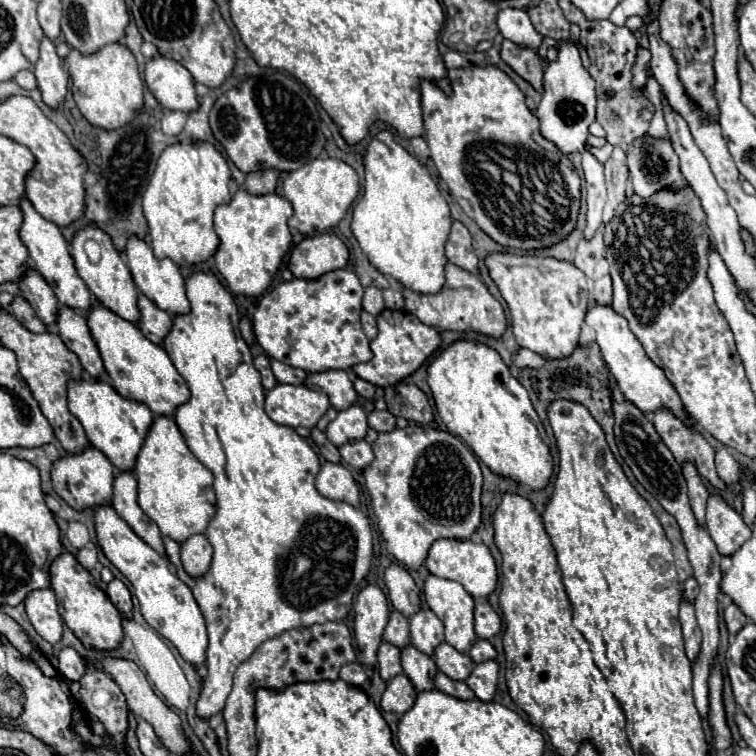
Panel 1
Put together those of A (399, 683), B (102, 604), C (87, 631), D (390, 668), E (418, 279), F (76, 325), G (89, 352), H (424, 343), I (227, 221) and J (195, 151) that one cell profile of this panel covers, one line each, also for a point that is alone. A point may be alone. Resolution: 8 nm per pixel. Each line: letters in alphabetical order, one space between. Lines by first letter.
A
B C
D
E
F G
H
I
J

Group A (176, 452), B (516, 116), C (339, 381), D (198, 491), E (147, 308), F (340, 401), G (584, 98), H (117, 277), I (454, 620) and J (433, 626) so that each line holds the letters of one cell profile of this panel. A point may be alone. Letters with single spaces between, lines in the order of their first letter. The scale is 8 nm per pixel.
A D
B
C F
E
G
H
I
J

